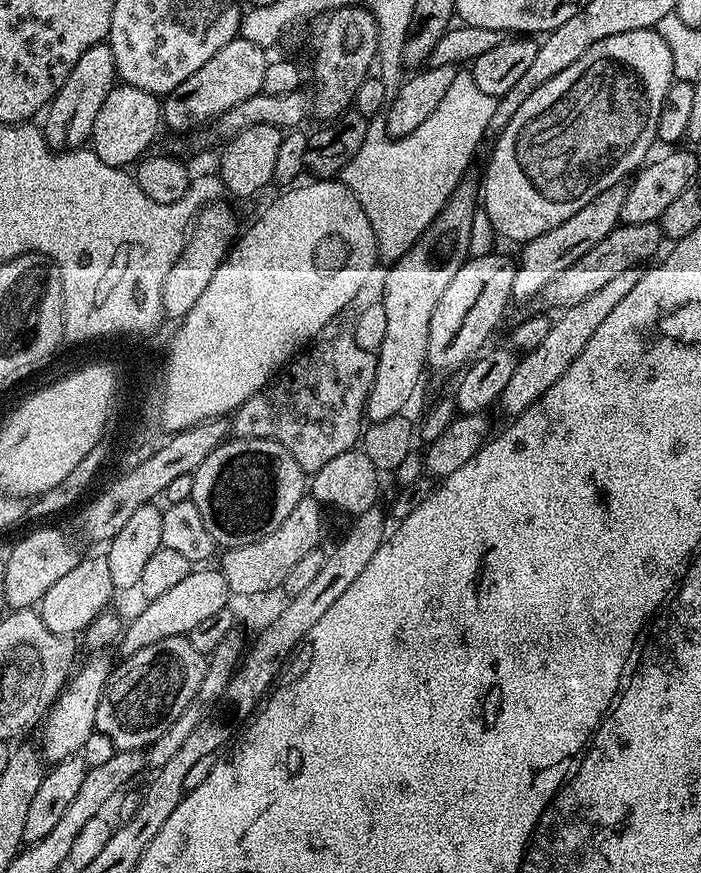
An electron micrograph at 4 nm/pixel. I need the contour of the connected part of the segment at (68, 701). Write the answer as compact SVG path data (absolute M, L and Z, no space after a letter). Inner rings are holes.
M92 654L81 670L79 667L79 670L65 685L51 711L48 712L42 724L42 729L44 728L42 756L45 761L55 762L77 755L88 737L96 731L98 706L114 667L114 660L104 655L108 654Z

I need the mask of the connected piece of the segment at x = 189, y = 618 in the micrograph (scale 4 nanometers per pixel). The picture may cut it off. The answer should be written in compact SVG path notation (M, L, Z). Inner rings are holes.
M200 566L188 572L182 582L177 582L170 589L170 594L162 594L162 598L154 598L147 601L144 609L133 618L127 621L122 635L118 641L121 657L133 656L138 650L146 646L154 646L154 642L162 642L171 636L187 636L194 626L199 626L204 619L218 614L218 610L228 608L230 593L226 578L215 567Z

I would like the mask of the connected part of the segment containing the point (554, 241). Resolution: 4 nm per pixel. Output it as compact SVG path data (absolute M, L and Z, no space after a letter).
M623 183L610 186L610 190L602 190L602 194L597 194L578 210L578 214L570 214L562 226L554 226L554 230L546 230L546 234L538 234L538 238L528 241L519 249L520 260L515 261L514 284L512 286L512 300L532 300L535 301L540 295L540 291L546 286L546 282L554 282L558 274L562 274L568 266L574 266L606 234L610 234L621 223L622 202L626 202L627 187Z

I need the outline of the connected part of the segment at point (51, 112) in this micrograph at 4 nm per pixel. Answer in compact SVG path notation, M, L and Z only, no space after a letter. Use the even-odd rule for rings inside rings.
M107 42L90 46L82 58L78 58L74 70L70 70L70 78L58 90L58 94L48 105L43 117L42 131L44 140L53 150L67 150L81 147L91 137L94 118L98 118L98 110L102 102L106 102L106 94L118 83L114 54Z

